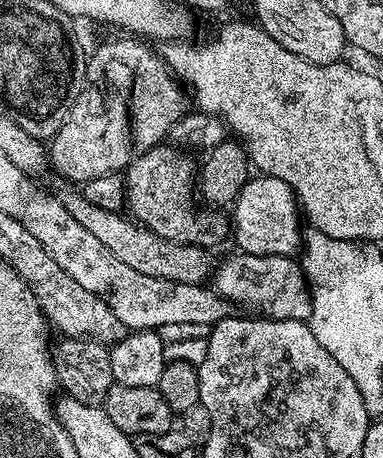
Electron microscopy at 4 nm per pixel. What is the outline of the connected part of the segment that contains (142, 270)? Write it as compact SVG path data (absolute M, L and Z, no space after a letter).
M65 187L69 188L59 192L59 199L67 214L71 214L71 218L75 218L75 222L84 226L92 236L99 238L99 242L103 242L103 246L107 246L107 250L111 250L111 254L115 254L119 262L131 266L131 270L139 270L139 274L147 274L147 278L163 278L167 282L188 284L205 284L212 277L215 260L209 257L212 255L206 249L197 244L180 244L174 240L154 236L148 228L143 228L132 219L126 218L120 211L93 205L76 187Z

